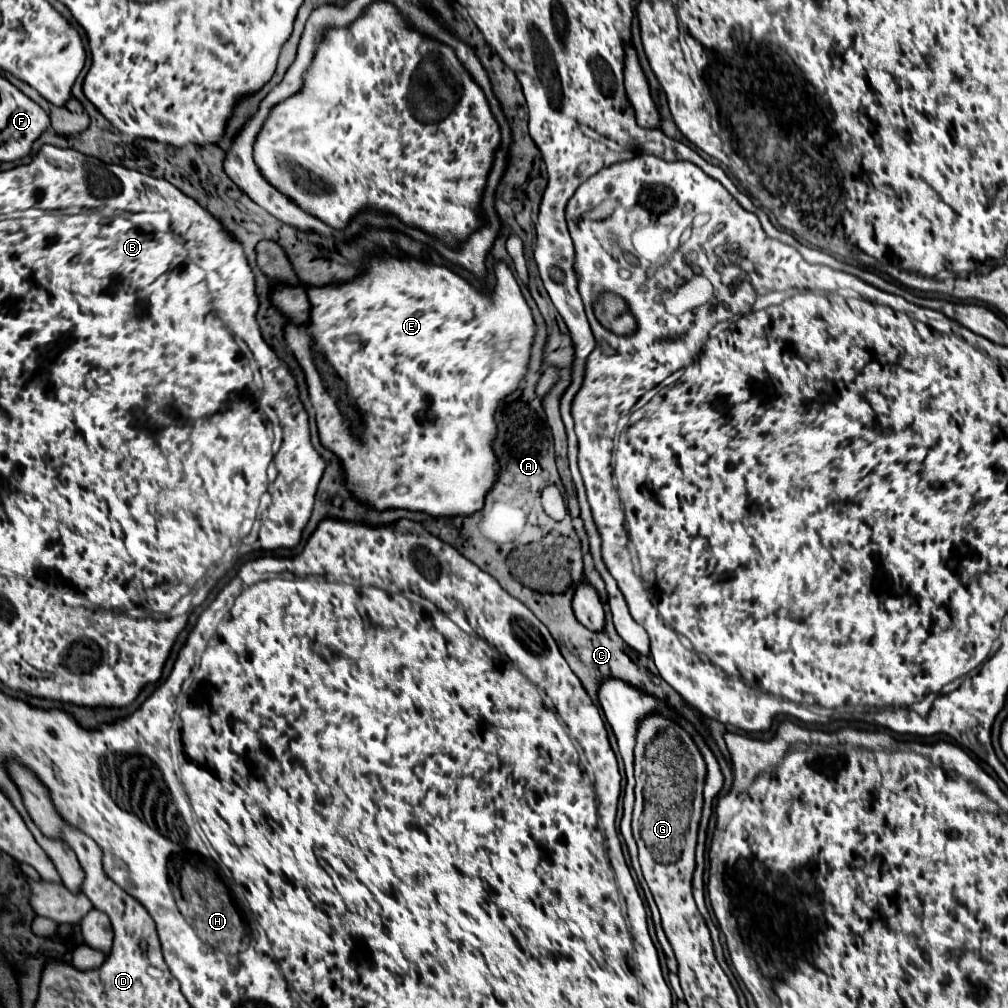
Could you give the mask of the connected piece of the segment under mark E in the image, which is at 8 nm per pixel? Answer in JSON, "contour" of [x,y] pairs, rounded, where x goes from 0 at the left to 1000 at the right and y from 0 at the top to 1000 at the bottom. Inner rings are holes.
{"contour":[[[381,250],[377,254],[365,254],[365,256],[361,256],[361,260],[363,260],[365,270],[351,276],[351,278],[345,278],[341,282],[321,282],[321,284],[315,284],[315,286],[306,284],[304,292],[306,292],[306,298],[308,298],[308,304],[310,304],[306,321],[296,323],[296,321],[290,321],[290,319],[282,319],[284,343],[288,345],[288,349],[292,351],[294,359],[296,359],[296,363],[302,369],[308,399],[313,407],[317,438],[323,446],[331,448],[333,454],[337,456],[337,460],[343,468],[343,474],[341,474],[343,484],[351,490],[353,498],[357,498],[359,502],[363,502],[367,506],[373,506],[373,508],[407,506],[407,508],[421,508],[429,514],[466,512],[470,508],[476,508],[480,504],[482,490],[490,484],[490,480],[492,480],[492,476],[498,468],[496,466],[498,462],[496,462],[496,458],[494,458],[494,454],[488,446],[488,438],[492,437],[490,409],[502,393],[506,393],[514,387],[516,377],[520,377],[520,373],[524,369],[526,349],[528,349],[530,335],[532,335],[532,319],[530,319],[528,308],[522,302],[522,298],[516,290],[516,284],[514,284],[512,276],[510,276],[510,272],[508,272],[508,268],[504,266],[502,260],[490,262],[492,284],[490,284],[488,292],[480,292],[480,290],[472,288],[470,284],[464,282],[464,278],[450,272],[442,264],[421,262],[421,260],[409,258],[409,256],[393,256],[393,254],[387,254],[385,250]],[[345,331],[353,331],[355,337],[353,339],[343,339],[341,333],[345,333]],[[341,375],[345,375],[345,379],[347,377],[351,379],[351,391],[347,391],[349,387],[347,387],[347,383],[343,383]]]}

